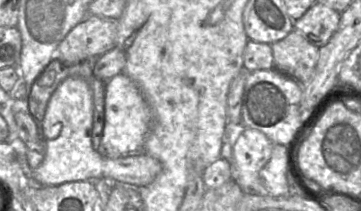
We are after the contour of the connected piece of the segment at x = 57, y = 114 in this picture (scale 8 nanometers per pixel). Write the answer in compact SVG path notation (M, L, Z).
M80 77L65 79L49 99L42 120L45 157L33 170L33 178L43 186L58 186L68 182L105 180L110 184L130 184L144 187L161 173L161 163L144 152L120 158L109 158L92 146L93 94Z

